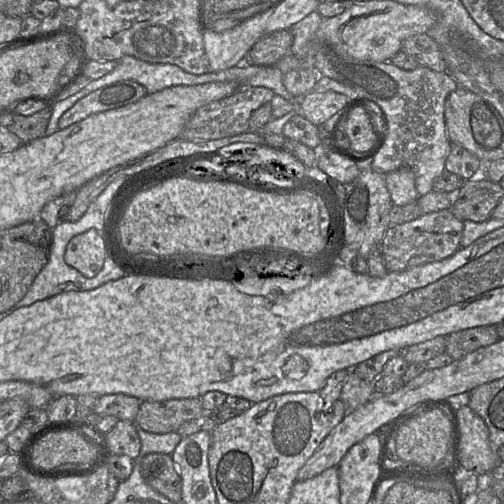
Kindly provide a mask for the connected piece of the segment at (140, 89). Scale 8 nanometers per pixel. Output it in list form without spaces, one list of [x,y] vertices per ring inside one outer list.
[[[121,80],[101,87],[78,100],[59,119],[58,128],[65,129],[86,117],[134,103],[147,95],[146,88],[133,80]]]

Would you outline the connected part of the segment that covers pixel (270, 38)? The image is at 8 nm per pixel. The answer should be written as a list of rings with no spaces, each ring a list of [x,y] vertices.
[[[289,29],[264,33],[250,48],[245,63],[273,66],[291,52],[293,35]]]

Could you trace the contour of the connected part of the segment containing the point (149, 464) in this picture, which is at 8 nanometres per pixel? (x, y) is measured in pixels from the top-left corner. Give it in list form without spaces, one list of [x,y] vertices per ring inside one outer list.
[[[150,453],[141,461],[144,481],[172,502],[182,501],[181,477],[171,455]]]

